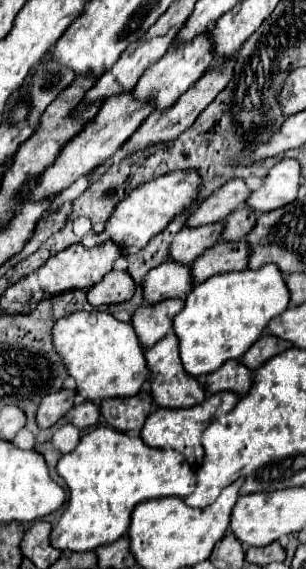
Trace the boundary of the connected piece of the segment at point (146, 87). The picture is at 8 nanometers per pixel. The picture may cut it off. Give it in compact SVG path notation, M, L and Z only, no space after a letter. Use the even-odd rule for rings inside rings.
M210 27L202 33L198 33L190 43L178 43L174 49L166 51L166 55L150 65L144 75L140 77L138 85L134 87L134 95L140 99L148 99L156 103L156 109L166 109L178 101L178 97L188 91L212 65L214 59L214 45L210 43Z

